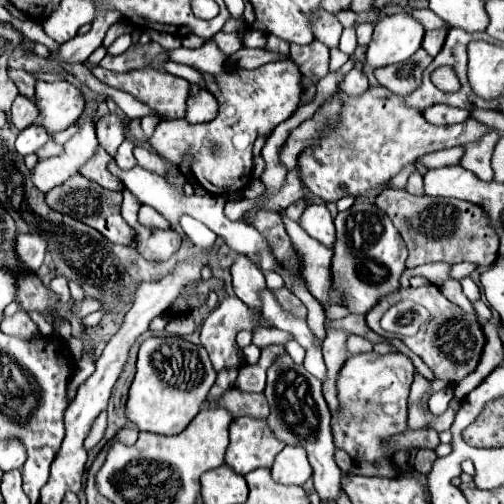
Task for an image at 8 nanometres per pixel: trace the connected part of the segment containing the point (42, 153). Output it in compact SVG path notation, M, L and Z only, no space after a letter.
M49 135L47 145L45 145L45 147L41 147L41 149L37 151L37 157L39 157L39 159L47 159L47 157L57 155L61 149L63 149L63 147L61 147L61 145L57 145L57 143L53 141L53 135Z

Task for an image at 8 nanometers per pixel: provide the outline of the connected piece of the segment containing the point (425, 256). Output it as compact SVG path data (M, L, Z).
M385 187L377 195L375 203L393 219L397 231L407 245L407 267L417 267L435 261L443 261L449 265L469 261L475 263L479 269L485 269L497 259L499 237L493 225L489 225L489 215L473 203L445 197L417 197L403 189L389 187Z

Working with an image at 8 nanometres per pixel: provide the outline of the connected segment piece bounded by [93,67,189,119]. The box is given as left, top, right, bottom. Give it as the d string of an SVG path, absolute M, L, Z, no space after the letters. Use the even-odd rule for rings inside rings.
M95 67L93 75L99 81L103 81L103 83L107 83L107 85L119 89L119 91L131 93L135 99L139 99L141 103L149 105L157 113L167 115L169 119L179 119L179 117L185 117L185 113L187 113L189 81L185 81L181 77L175 77L175 75L169 75L167 72L162 72L151 67L135 69L135 71L127 71L127 73L115 73L115 71L107 71L103 67Z

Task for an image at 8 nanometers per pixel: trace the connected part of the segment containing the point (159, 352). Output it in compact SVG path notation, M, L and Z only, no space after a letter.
M149 337L139 349L137 375L129 389L125 413L139 431L177 435L201 411L213 383L215 371L205 347L181 337Z

